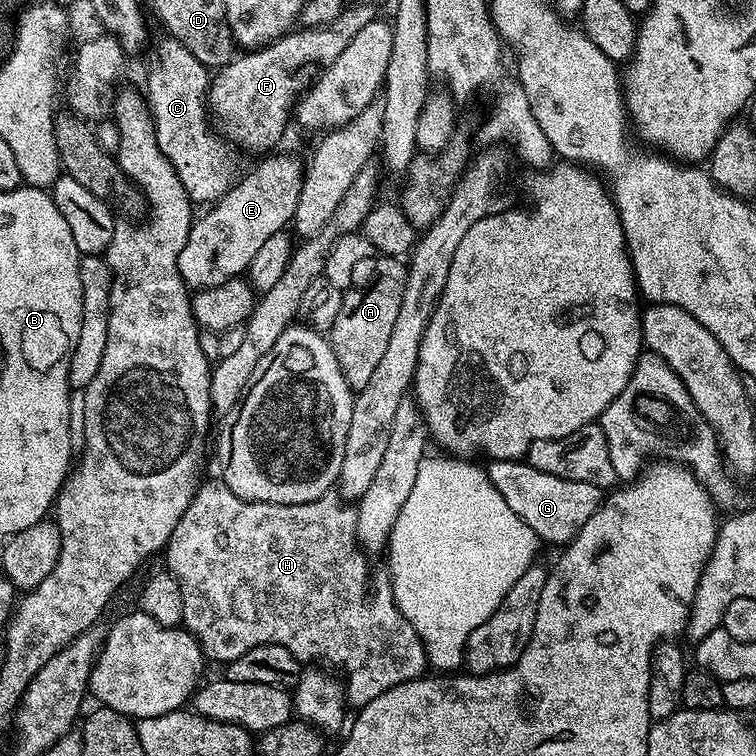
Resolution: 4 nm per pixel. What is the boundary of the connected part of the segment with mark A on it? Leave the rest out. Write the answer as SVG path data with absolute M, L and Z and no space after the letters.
M394 256L375 257L372 264L372 281L365 288L352 288L344 292L342 298L342 310L338 310L338 318L334 318L334 326L330 333L330 343L334 358L338 360L338 366L346 382L354 390L366 386L370 382L370 374L374 374L386 345L390 342L390 333L394 331L394 322L398 319L398 309L402 306L402 294L406 290L406 278L408 269L403 259Z

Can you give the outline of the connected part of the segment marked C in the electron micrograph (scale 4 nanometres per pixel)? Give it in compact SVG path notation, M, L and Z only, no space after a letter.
M169 35L163 39L156 44L156 57L148 68L148 88L146 87L146 99L154 122L154 134L158 138L158 150L162 150L170 166L174 166L193 205L211 206L223 199L240 179L241 153L208 125L210 69L198 62L198 58L194 58L194 54L190 54L182 42Z

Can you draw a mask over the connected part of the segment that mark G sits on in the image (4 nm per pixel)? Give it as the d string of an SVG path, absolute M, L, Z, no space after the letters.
M523 459L494 460L487 466L488 481L500 491L502 498L506 498L506 506L510 506L543 543L545 540L548 544L563 546L571 542L586 518L590 518L602 503L601 485L563 480L530 466Z

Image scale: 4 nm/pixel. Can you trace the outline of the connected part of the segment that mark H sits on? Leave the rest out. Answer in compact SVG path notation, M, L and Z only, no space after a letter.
M219 479L212 480L209 484L201 483L196 493L192 496L190 506L186 506L186 514L174 526L174 534L170 534L166 545L168 552L167 571L178 582L178 590L182 590L182 624L187 628L197 642L200 650L209 661L220 660L227 662L246 654L246 650L254 650L254 646L282 646L294 654L294 658L301 665L308 666L311 660L321 660L329 669L337 668L341 672L344 695L353 709L359 710L366 706L378 694L386 694L394 686L402 682L419 680L425 675L429 667L428 655L422 646L422 638L410 626L410 622L401 614L392 596L392 585L387 579L380 580L368 592L368 560L365 549L361 547L356 538L356 509L351 503L345 502L339 495L329 494L318 498L314 502L301 504L271 504L270 502L250 502L238 498L234 490L230 490Z

